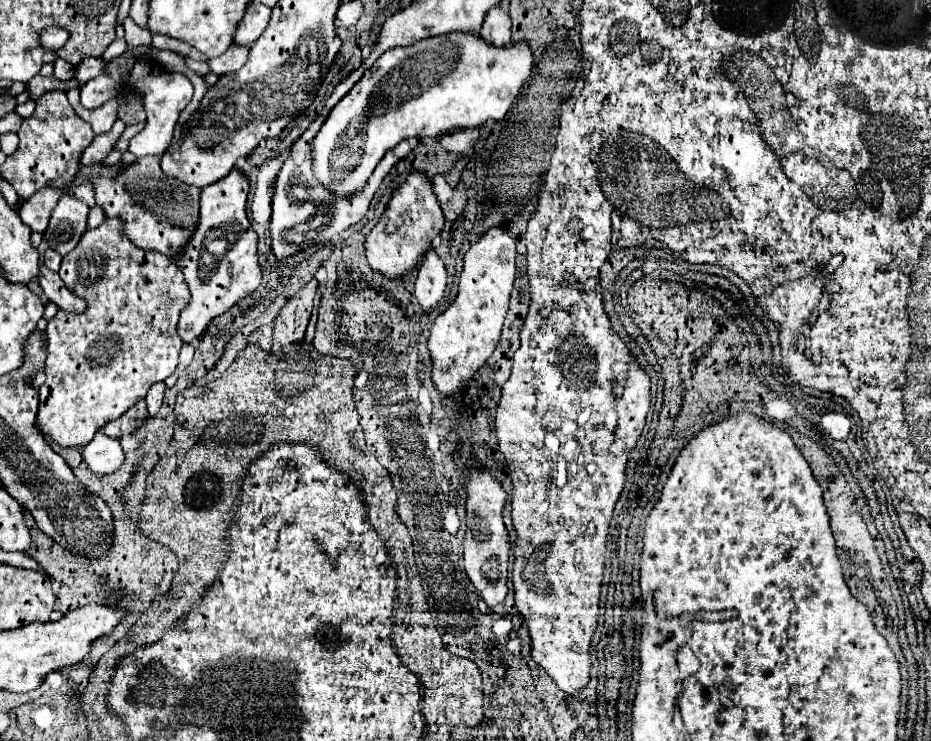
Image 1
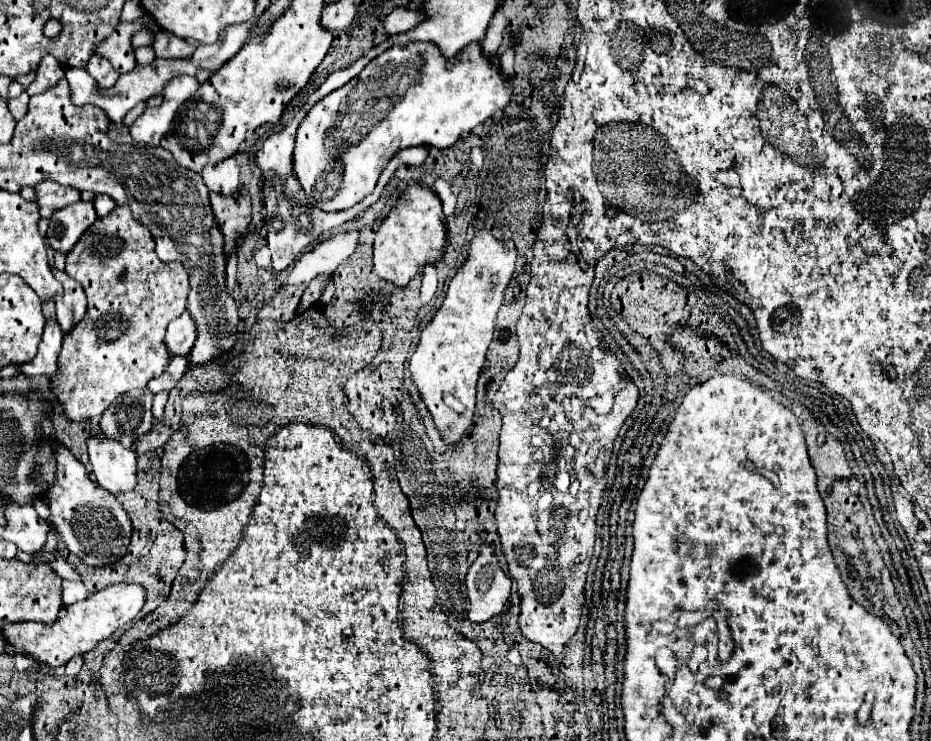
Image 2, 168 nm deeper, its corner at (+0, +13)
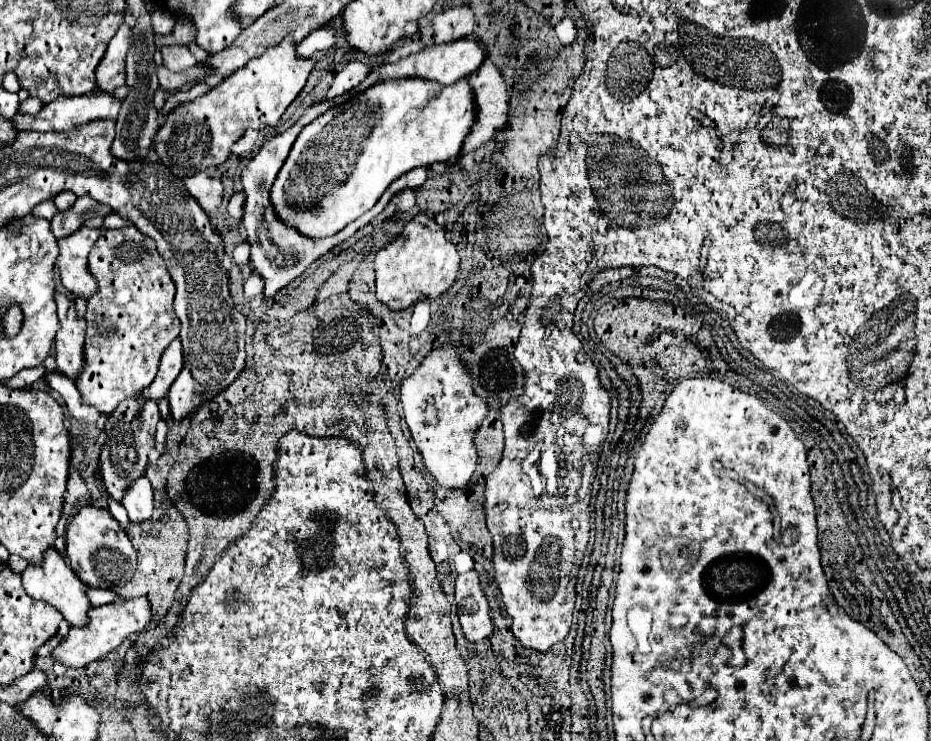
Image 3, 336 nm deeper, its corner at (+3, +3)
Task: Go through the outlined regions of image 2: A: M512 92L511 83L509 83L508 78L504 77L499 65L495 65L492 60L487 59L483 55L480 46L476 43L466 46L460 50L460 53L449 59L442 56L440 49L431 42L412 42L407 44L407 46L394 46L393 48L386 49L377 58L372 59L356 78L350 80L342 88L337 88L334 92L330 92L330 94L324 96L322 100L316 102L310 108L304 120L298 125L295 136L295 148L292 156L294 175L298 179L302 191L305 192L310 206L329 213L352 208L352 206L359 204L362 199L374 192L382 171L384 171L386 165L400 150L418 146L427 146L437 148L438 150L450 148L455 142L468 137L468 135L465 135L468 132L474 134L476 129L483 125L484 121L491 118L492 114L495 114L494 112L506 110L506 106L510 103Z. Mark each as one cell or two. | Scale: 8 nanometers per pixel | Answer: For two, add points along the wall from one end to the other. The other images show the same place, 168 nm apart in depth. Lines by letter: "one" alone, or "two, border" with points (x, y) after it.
A: one

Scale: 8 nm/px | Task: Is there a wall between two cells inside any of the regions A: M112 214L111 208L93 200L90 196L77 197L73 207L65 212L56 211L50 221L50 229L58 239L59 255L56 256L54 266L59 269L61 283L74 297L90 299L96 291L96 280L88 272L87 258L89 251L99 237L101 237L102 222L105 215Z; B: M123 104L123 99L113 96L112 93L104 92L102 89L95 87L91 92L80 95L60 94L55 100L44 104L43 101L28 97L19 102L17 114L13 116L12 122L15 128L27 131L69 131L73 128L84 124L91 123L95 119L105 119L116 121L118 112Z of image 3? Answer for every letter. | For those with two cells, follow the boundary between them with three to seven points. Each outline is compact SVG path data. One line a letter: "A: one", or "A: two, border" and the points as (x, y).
A: two, border (99, 228), (81, 225), (58, 239)
B: two, border (44, 104), (34, 115), (18, 113)

